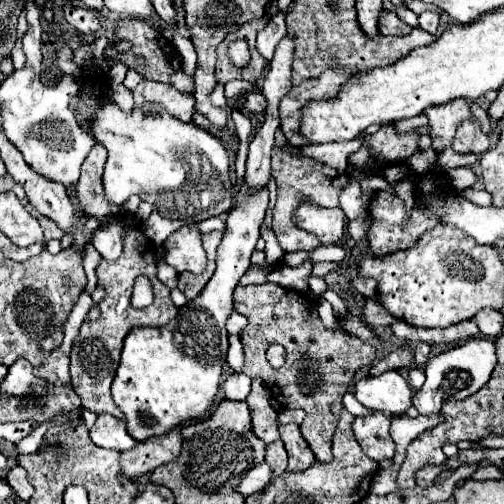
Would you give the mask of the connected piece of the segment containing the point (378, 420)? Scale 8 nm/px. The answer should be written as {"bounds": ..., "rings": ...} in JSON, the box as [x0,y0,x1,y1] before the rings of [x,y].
{"bounds":[353,412,395,462],"rings":[[[375,412],[371,416],[359,416],[353,422],[353,432],[357,442],[361,444],[363,452],[377,462],[381,462],[383,458],[393,458],[395,454],[395,444],[389,434],[389,424],[391,418],[381,412]]]}

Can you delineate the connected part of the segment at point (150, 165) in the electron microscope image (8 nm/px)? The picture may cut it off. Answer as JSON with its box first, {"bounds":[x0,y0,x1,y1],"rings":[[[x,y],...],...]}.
{"bounds":[91,90,233,246],"rings":[[[107,90],[99,114],[91,120],[91,132],[109,152],[103,172],[105,200],[123,206],[131,194],[139,194],[141,200],[153,204],[151,216],[143,222],[143,232],[155,246],[161,246],[181,226],[227,214],[233,208],[229,152],[219,138],[193,122],[179,122],[155,104],[125,114],[111,102]]]}

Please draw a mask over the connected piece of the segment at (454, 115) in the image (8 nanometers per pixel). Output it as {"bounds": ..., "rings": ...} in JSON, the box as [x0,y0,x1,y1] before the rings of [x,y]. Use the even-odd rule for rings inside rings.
{"bounds":[425,100,473,152],"rings":[[[453,100],[451,104],[443,104],[443,108],[427,108],[425,116],[429,118],[429,136],[433,140],[435,152],[443,152],[445,148],[449,148],[459,124],[473,118],[467,100]]]}

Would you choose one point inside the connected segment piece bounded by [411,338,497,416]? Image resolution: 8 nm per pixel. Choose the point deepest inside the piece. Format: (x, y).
(454, 375)

